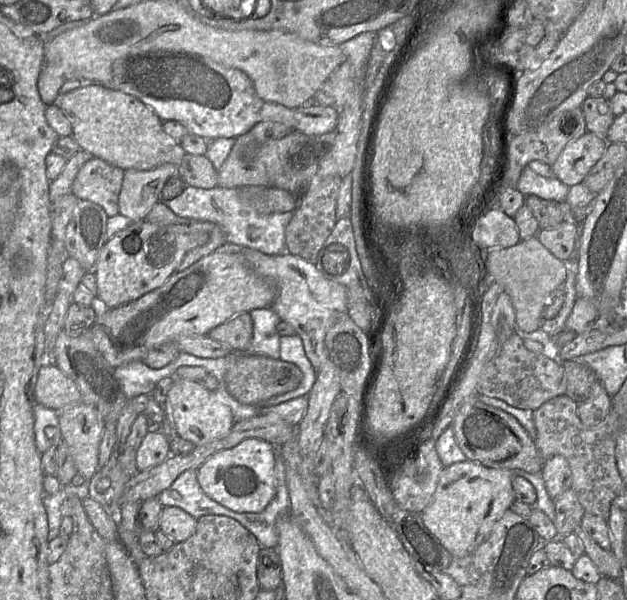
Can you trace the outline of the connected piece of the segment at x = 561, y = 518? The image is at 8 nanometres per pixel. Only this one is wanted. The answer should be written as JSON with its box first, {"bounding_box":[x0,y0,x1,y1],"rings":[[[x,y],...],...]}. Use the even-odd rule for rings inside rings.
{"bounding_box":[553,489,585,538],"rings":[[[567,489],[555,499],[555,518],[553,524],[559,538],[570,533],[580,526],[585,510],[578,500],[576,493]]]}

